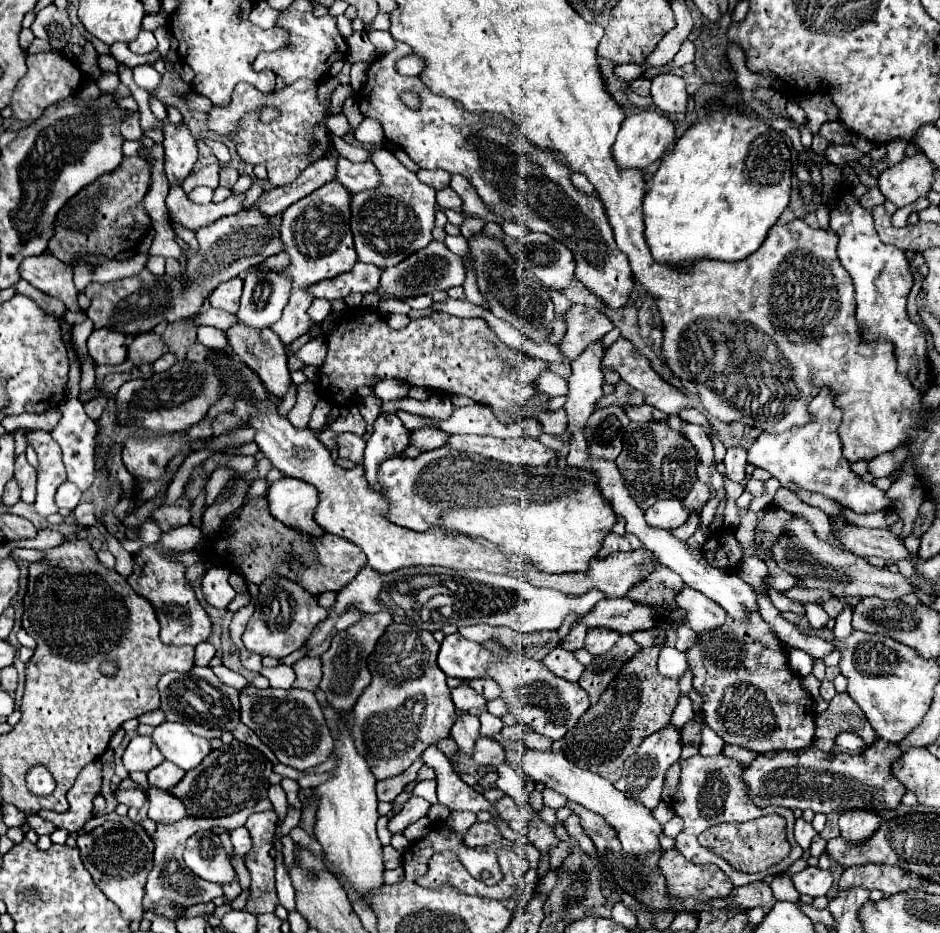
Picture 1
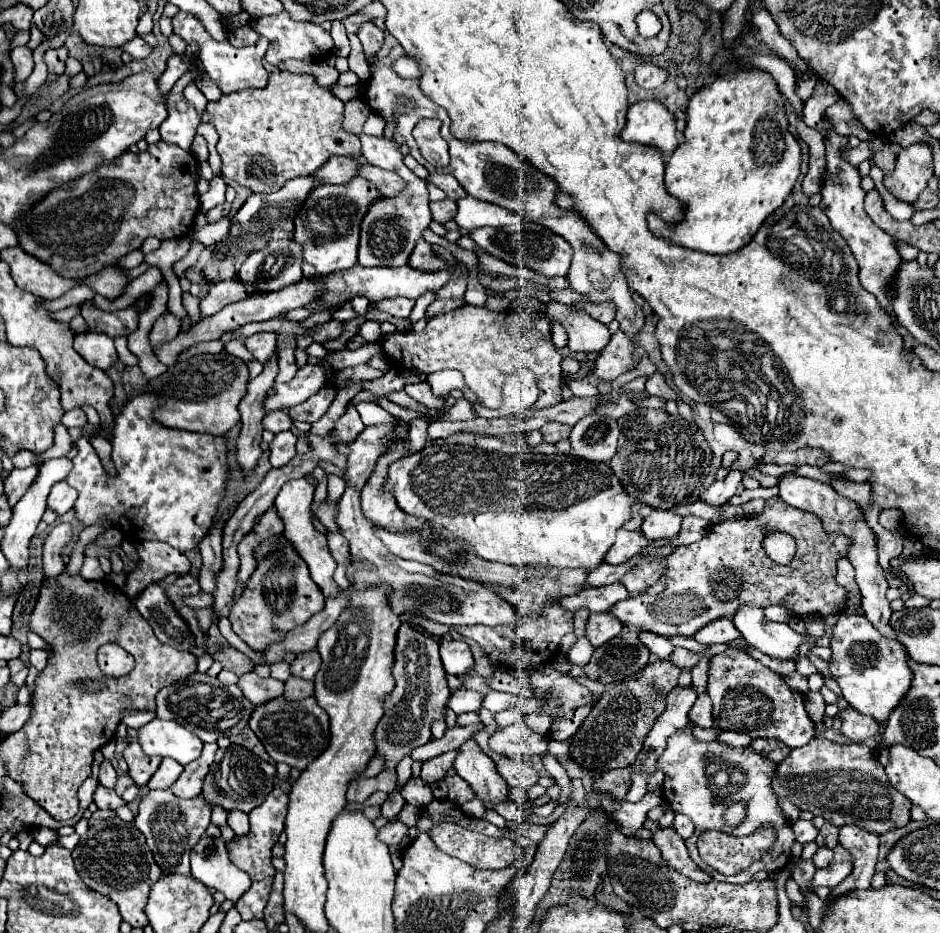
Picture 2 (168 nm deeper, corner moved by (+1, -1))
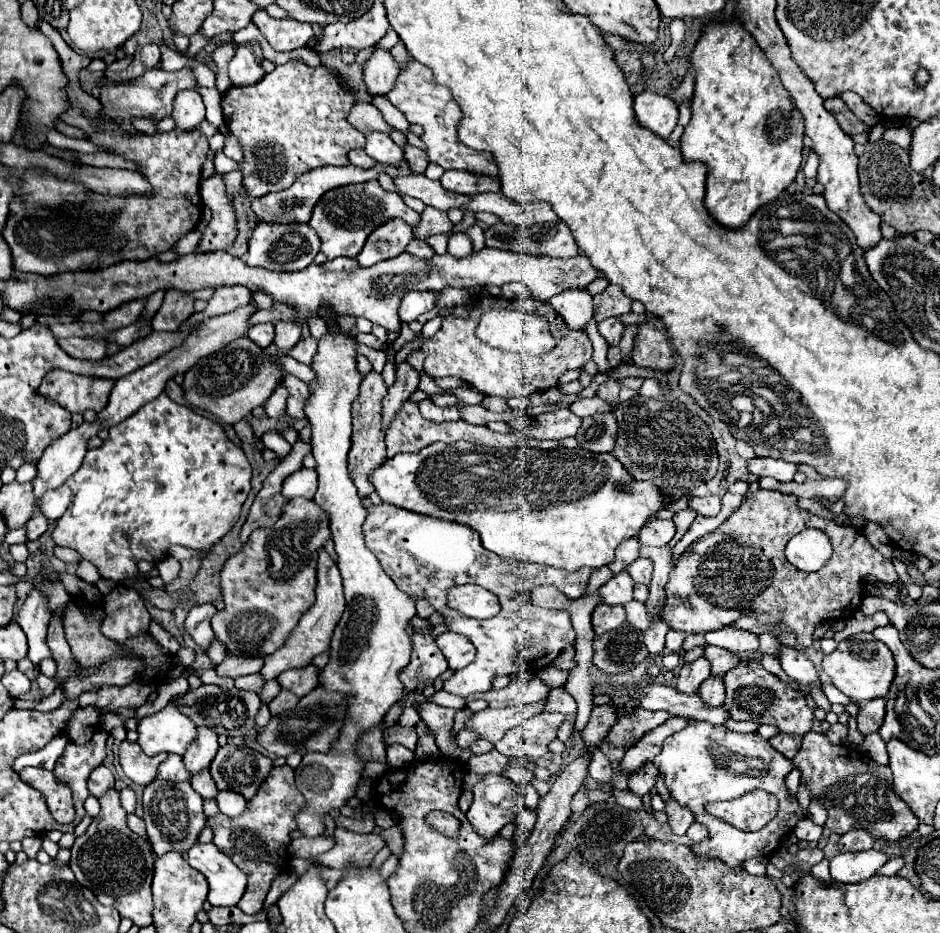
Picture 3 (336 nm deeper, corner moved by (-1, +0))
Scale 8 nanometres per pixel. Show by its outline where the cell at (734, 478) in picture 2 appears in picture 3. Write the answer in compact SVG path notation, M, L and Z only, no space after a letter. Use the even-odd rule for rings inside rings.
M703 496L703 498L691 498L689 506L697 510L701 516L717 516L721 510L721 498L719 496Z

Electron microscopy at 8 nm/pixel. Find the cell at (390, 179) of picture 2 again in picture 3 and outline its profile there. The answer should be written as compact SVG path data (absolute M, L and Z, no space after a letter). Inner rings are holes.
M425 174L397 176L393 184L399 194L419 198L427 206L435 206L439 210L451 210L457 206L461 208L463 204L467 204L467 200L471 200L471 196L457 196L455 192L447 192L437 180L429 180Z

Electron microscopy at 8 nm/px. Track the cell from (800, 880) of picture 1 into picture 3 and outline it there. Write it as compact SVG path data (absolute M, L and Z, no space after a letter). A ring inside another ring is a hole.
M877 850L857 852L857 854L837 854L829 862L829 872L833 882L849 884L849 882L861 882L867 880L871 874L877 872L887 862L887 856Z

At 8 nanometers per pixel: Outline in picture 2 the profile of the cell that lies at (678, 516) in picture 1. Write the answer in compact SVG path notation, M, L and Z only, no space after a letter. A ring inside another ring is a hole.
M655 509L645 521L643 521L643 535L649 539L649 541L655 541L655 539L671 539L679 533L679 527L681 527L681 517L671 513L671 511L661 511L661 509Z

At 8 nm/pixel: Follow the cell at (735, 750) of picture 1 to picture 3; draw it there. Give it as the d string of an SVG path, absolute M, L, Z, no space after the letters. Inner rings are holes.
M777 734L773 738L769 738L769 744L781 752L785 758L793 758L795 752L799 750L799 744L801 744L801 738L799 736L787 736L787 734Z

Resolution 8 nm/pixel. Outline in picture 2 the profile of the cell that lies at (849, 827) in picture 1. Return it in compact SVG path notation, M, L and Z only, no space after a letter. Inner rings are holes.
M845 825L839 831L839 843L853 855L853 873L839 883L833 891L831 897L849 893L853 889L869 889L871 887L871 877L875 875L875 863L877 863L877 853L879 853L879 835L873 835L865 829L859 829L855 825Z

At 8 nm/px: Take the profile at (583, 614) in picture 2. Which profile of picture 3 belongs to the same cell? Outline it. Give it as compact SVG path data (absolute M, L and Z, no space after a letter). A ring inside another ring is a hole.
M607 566L593 570L593 574L591 574L591 578L589 578L589 584L587 584L587 592L585 592L585 594L591 594L591 592L599 590L599 588L609 580L609 578L613 578L613 572L611 572Z

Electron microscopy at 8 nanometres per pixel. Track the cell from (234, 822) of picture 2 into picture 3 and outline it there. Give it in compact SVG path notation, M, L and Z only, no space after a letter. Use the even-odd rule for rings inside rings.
M219 792L217 796L217 806L219 810L229 816L229 818L235 818L235 816L241 816L245 812L245 806L247 806L247 800L243 800L243 796L239 796L237 792Z

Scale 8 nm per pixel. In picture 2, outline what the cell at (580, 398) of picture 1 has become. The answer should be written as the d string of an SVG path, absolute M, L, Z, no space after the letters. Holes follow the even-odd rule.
M551 299L545 305L545 315L563 325L563 329L569 335L567 347L571 351L581 351L589 355L593 351L601 351L609 343L611 333L607 325L593 321L593 317L589 317L587 313L575 311L573 305L565 305Z

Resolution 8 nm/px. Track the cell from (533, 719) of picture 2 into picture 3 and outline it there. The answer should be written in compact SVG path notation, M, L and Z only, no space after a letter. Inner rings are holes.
M553 688L545 700L543 712L561 712L561 714L575 716L577 704L575 704L575 698L565 688Z

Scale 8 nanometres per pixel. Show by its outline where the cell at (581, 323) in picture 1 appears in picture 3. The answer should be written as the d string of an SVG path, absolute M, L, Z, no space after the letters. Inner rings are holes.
M609 284L609 294L597 294L595 298L595 312L599 318L615 318L615 316L623 316L627 312L631 312L631 298L625 296L623 288Z

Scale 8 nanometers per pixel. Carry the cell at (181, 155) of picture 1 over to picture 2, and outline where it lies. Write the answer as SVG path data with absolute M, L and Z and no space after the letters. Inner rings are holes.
M187 71L169 91L167 97L167 119L161 123L161 139L165 143L179 145L181 149L191 149L191 141L197 133L197 127L201 123L201 117L197 115L195 107L183 97L185 85L193 81L193 75Z

